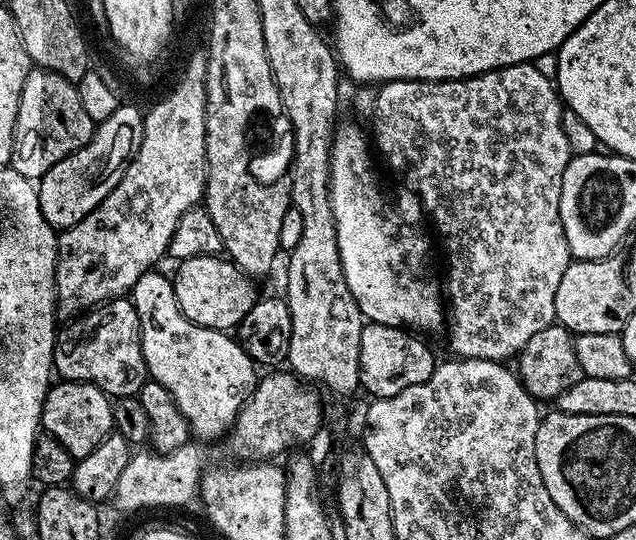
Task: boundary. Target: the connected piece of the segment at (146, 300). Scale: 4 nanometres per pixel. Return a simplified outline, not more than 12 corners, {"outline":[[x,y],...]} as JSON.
{"outline":[[173,279],[135,282],[149,379],[199,441],[260,379],[229,331],[188,319]]}

